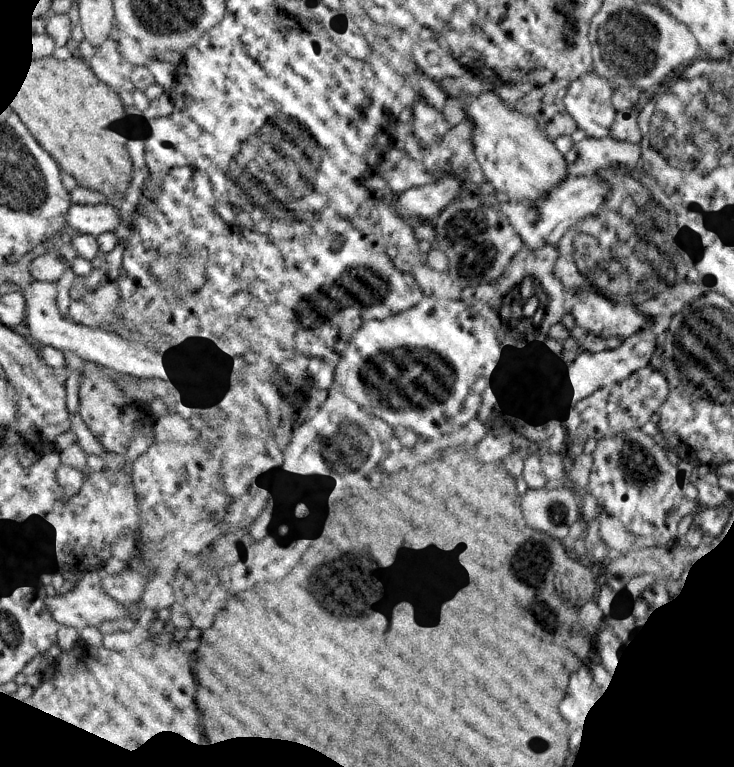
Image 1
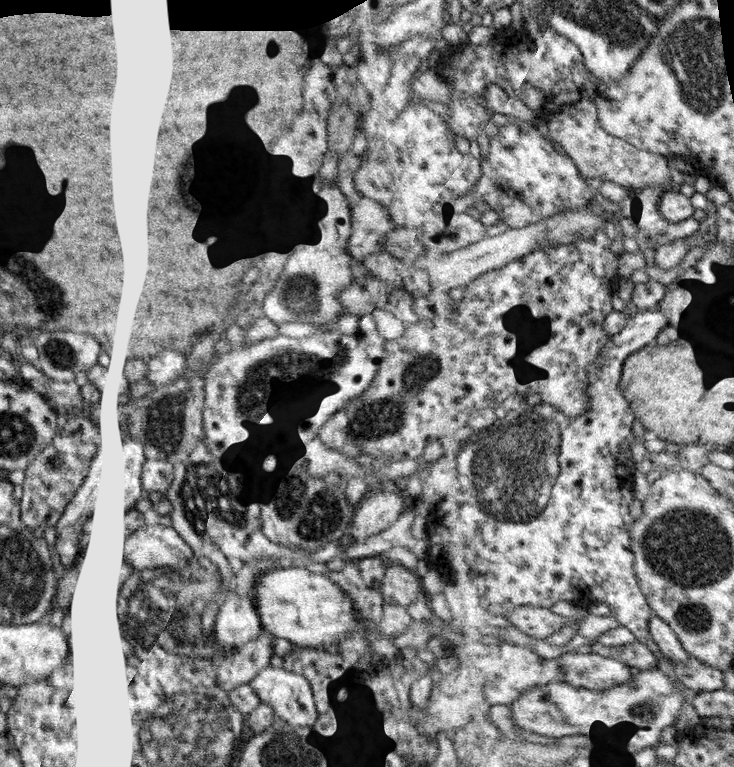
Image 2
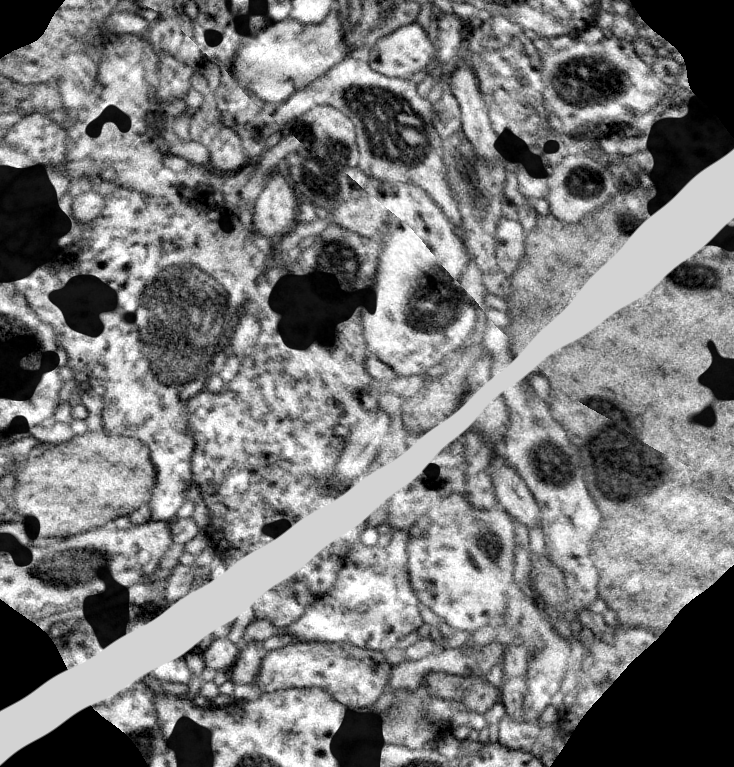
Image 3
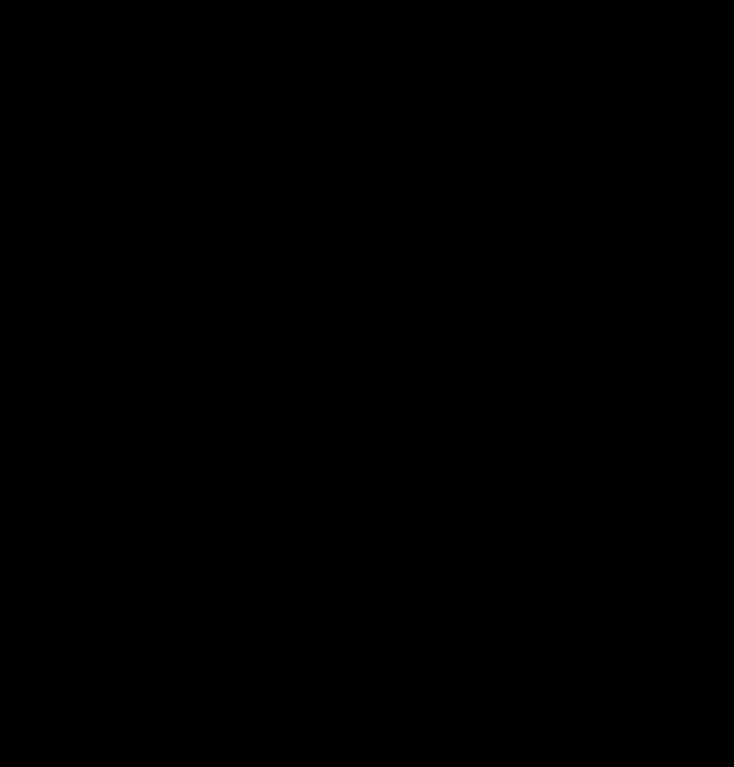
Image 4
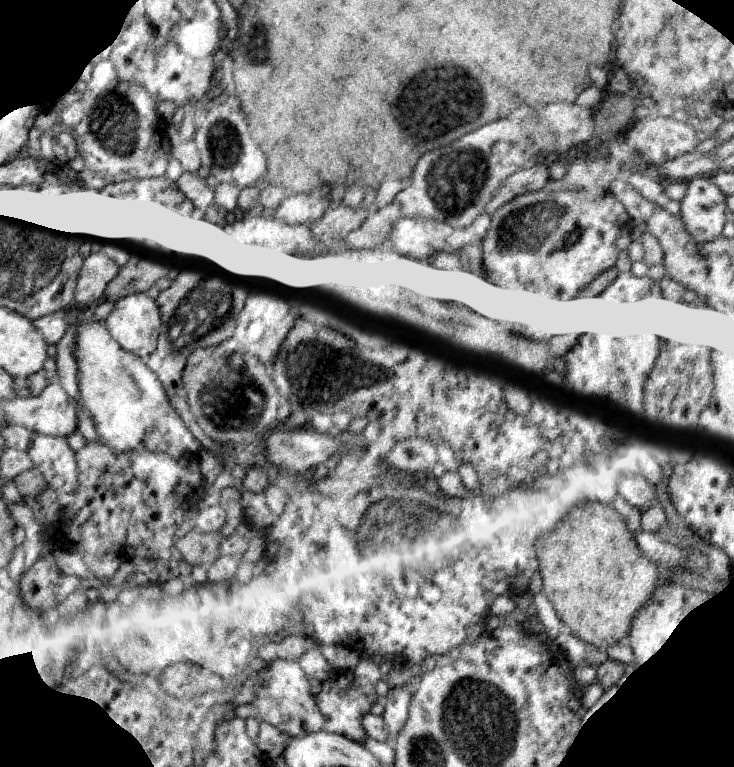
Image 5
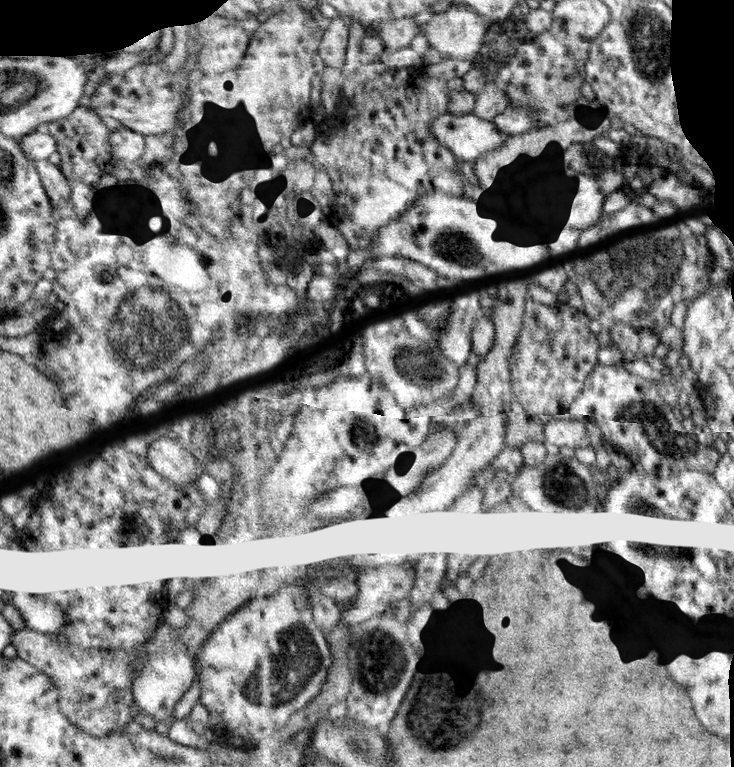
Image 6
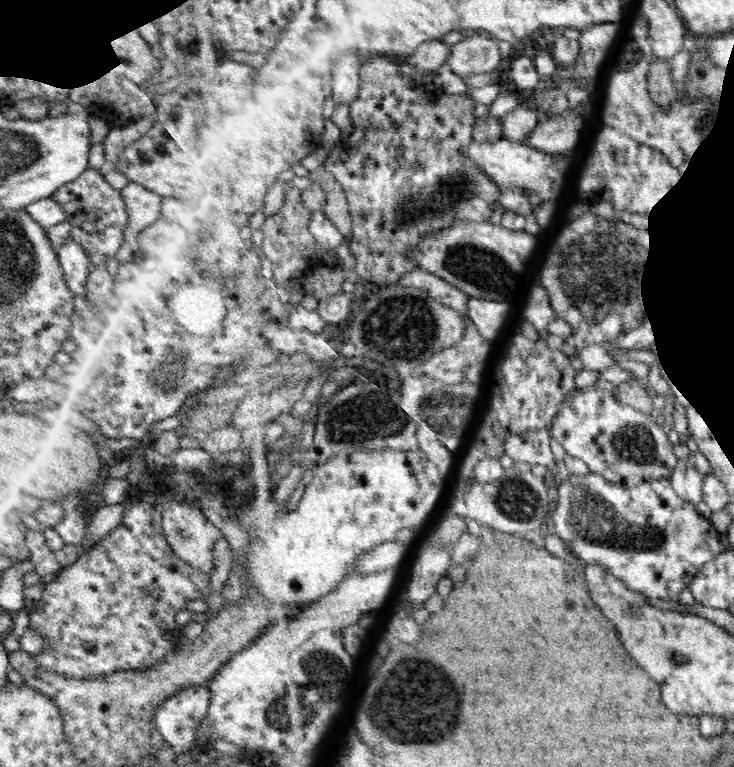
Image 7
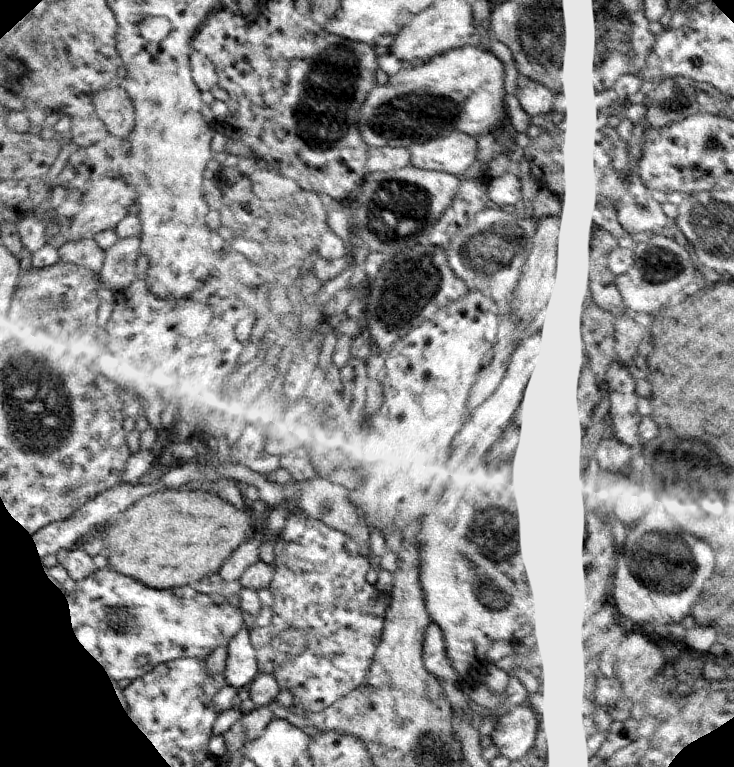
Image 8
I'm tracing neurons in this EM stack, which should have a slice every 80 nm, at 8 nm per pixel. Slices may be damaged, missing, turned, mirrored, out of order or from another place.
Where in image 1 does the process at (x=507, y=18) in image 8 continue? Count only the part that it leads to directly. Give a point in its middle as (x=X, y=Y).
(x=722, y=383)

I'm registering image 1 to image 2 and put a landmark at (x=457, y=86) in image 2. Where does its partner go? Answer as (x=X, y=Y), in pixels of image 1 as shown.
(x=94, y=533)

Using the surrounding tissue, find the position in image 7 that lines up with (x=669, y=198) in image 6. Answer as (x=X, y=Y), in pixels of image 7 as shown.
(x=642, y=202)

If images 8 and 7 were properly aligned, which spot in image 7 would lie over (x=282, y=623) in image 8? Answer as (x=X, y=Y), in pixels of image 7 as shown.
(x=64, y=587)

